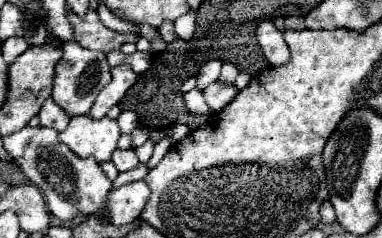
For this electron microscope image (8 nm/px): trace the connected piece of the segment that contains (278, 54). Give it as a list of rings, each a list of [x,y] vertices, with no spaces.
[[[262,21],[258,25],[256,35],[258,35],[258,43],[260,43],[262,51],[264,51],[264,57],[272,65],[284,65],[284,63],[290,61],[290,49],[288,49],[288,45],[286,45],[286,41],[282,37],[284,33],[278,31],[272,21]]]

